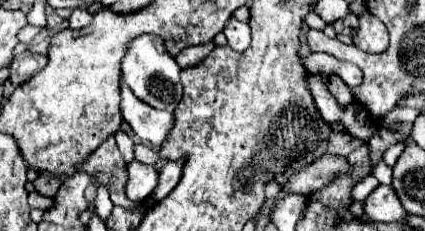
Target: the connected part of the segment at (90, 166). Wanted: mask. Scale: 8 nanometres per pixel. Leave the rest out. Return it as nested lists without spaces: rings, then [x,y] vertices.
[[[108,137],[98,149],[96,153],[92,153],[88,157],[88,161],[80,167],[82,171],[88,173],[96,173],[98,183],[108,185],[110,189],[110,199],[114,205],[120,205],[124,209],[138,211],[143,210],[143,205],[132,205],[130,199],[126,199],[124,193],[124,185],[126,185],[126,165],[122,163],[118,145],[114,137]]]

